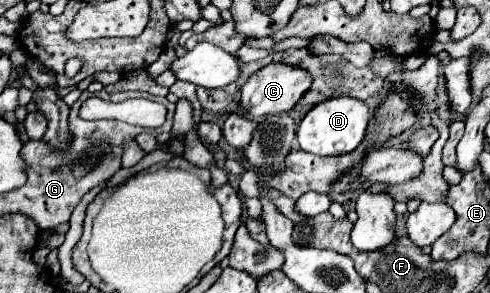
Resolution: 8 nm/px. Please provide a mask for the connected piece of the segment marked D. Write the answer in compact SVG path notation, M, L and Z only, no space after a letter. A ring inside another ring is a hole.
M336 96L316 104L312 110L306 112L306 116L298 126L296 138L304 152L318 156L338 156L352 152L362 142L368 122L370 122L370 110L362 100L350 96Z

